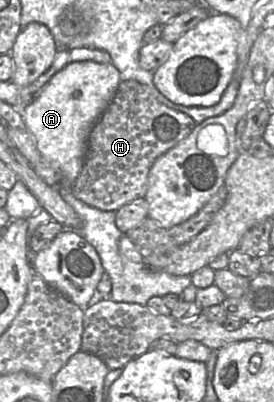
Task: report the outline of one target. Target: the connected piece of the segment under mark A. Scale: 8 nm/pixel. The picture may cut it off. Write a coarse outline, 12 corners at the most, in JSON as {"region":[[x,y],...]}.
{"region":[[73,62],[22,111],[62,189],[120,82],[112,63]]}

